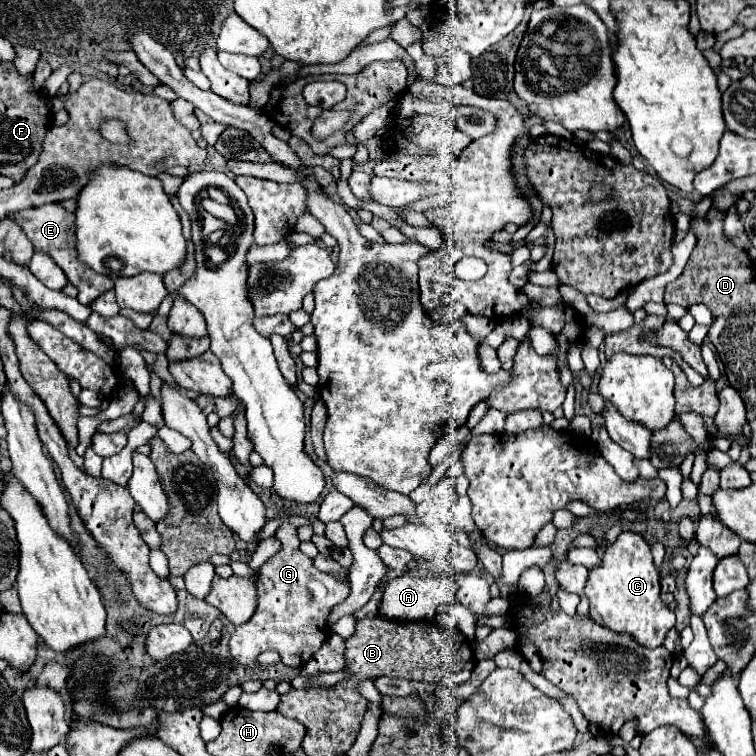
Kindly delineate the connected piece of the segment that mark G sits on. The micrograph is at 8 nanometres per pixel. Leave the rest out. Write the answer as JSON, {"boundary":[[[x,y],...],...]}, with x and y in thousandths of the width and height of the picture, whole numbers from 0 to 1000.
{"boundary":[[[374,692],[366,700],[364,710],[374,718],[374,726],[345,747],[337,769],[340,771],[337,813],[327,824],[311,829],[303,845],[303,864],[319,880],[335,880],[343,864],[364,858],[380,882],[398,882],[414,869],[414,864],[422,861],[422,856],[433,843],[430,832],[433,819],[427,806],[433,806],[435,816],[438,806],[454,792],[459,792],[462,774],[451,766],[443,766],[443,761],[433,761],[417,753],[414,739],[396,729],[398,716],[393,710],[393,700],[385,692]]]}

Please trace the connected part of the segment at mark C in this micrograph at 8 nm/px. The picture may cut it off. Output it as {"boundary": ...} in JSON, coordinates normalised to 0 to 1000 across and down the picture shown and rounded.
{"boundary":[[[821,705],[798,731],[798,747],[779,755],[774,787],[779,790],[779,816],[787,824],[813,835],[829,837],[851,856],[877,853],[882,837],[893,829],[893,811],[872,790],[872,758],[864,747],[858,718],[840,705]]]}

